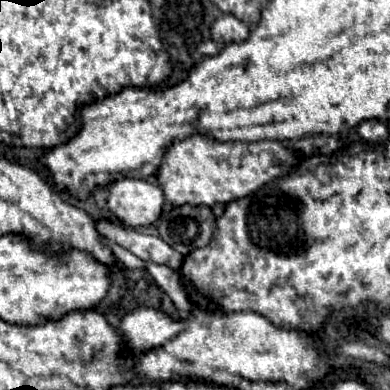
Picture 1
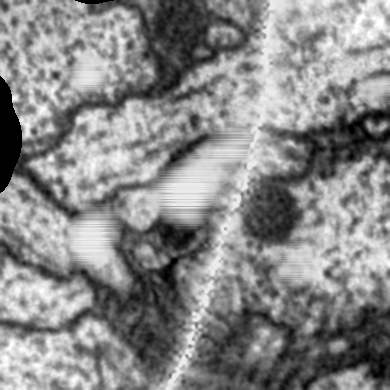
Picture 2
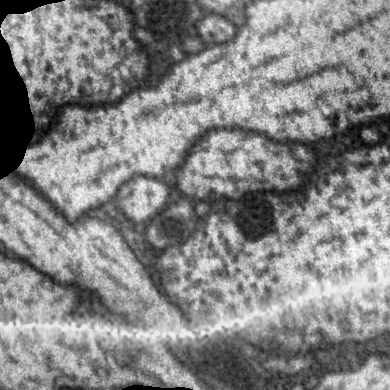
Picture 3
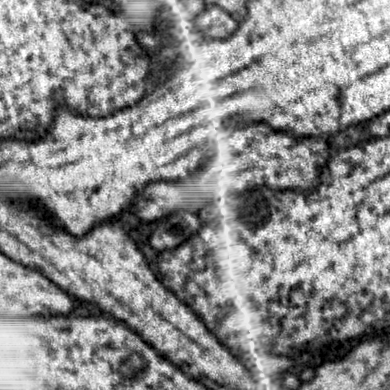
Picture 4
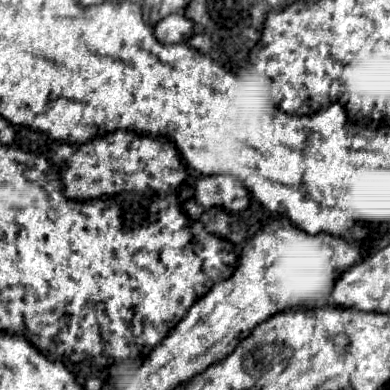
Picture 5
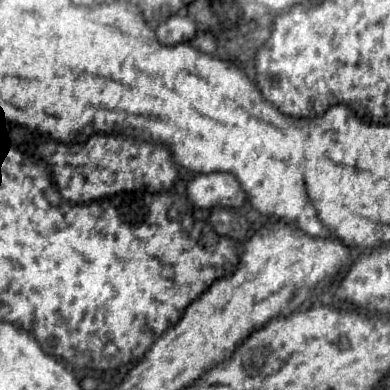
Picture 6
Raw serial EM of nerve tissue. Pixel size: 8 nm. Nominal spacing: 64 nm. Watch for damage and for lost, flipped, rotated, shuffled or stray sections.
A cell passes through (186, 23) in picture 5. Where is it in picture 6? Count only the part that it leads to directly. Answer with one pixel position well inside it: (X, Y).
(177, 29)

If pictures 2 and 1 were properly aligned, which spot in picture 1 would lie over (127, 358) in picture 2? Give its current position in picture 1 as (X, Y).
(129, 351)

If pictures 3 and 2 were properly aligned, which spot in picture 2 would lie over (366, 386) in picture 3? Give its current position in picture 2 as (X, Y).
(362, 381)

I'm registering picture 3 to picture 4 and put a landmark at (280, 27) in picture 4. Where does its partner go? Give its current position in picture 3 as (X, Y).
(275, 34)

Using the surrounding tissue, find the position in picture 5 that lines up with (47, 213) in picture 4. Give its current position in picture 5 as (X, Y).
(343, 207)

